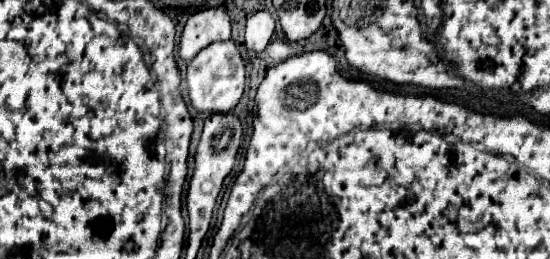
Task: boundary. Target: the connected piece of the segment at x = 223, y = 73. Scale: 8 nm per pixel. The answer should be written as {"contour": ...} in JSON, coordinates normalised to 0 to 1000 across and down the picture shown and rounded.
{"contour":[[[396,154],[385,162],[371,201],[356,208],[342,239],[342,278],[338,278],[338,317],[345,340],[345,386],[349,409],[364,432],[415,432],[422,425],[444,355],[447,324],[447,263],[440,208],[433,193],[433,170],[425,154]]]}

